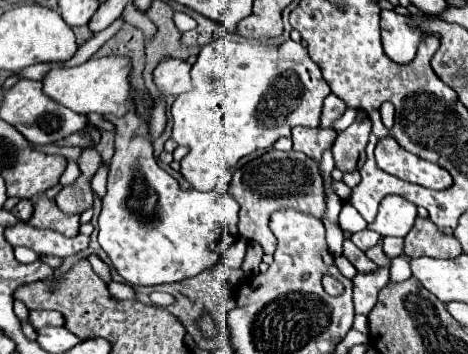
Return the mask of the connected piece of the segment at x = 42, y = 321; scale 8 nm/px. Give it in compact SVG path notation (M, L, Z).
M31 311L29 319L35 329L45 327L45 325L55 325L55 327L63 325L63 317L59 311Z

